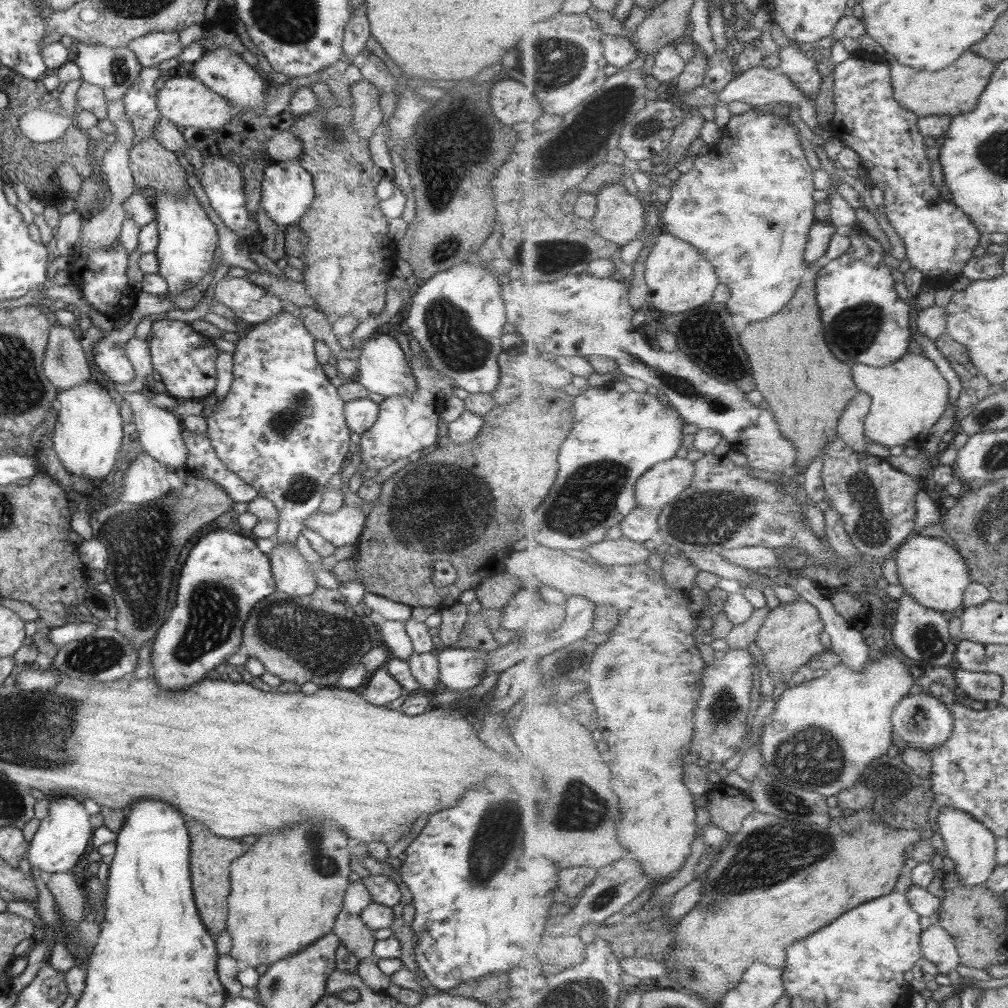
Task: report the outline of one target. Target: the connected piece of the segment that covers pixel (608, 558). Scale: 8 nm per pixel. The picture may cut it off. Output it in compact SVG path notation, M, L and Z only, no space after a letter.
M621 536L615 540L602 540L589 545L583 552L591 556L601 566L635 565L647 563L654 550L647 550L642 543Z

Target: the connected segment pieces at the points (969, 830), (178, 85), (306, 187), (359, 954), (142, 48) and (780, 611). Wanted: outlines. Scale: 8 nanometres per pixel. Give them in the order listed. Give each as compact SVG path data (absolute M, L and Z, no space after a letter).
M937 805L937 807L940 810L937 816L938 833L944 841L947 855L954 863L955 872L969 888L986 883L998 866L998 838L986 824L971 816L971 813L950 806Z
M176 76L174 78L164 78L163 86L156 92L157 111L159 115L173 123L180 129L185 129L188 126L195 128L221 128L231 116L229 115L232 109L229 102L225 98L213 93L210 89L203 86L196 79L183 78L183 76Z
M298 159L273 162L264 168L260 182L260 206L265 217L279 227L295 226L315 197L312 181L311 175L299 166Z
M339 911L331 931L355 958L372 958L374 931L363 924L358 914Z
M149 32L130 40L126 47L135 55L142 69L157 67L163 60L176 57L183 49L177 32Z
M803 598L789 604L779 604L774 608L756 640L756 646L766 657L764 664L768 667L768 674L779 681L785 679L790 682L791 676L800 666L807 665L815 654L821 655L822 652L828 651L821 637L825 628L820 611Z

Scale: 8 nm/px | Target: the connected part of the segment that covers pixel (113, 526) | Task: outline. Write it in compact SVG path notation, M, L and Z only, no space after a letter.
M189 477L185 482L157 500L137 506L108 501L89 515L92 538L107 549L105 582L113 589L116 607L115 631L125 637L133 650L138 650L157 634L167 620L167 593L171 570L177 564L179 548L203 524L230 510L232 500L213 480Z

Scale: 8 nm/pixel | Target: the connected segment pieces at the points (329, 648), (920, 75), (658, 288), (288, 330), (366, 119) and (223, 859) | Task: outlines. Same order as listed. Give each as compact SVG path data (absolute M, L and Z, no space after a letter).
M316 586L315 591L307 596L287 596L283 592L275 592L265 596L262 600L253 605L253 609L247 616L247 621L243 626L242 631L242 651L249 657L256 658L264 666L264 671L277 676L281 682L294 682L296 685L305 684L305 682L313 682L318 688L335 688L335 683L340 677L340 674L352 664L359 663L362 656L371 649L371 642L367 637L367 630L365 629L365 619L359 618L355 615L352 606L337 592L336 589L327 589L321 586Z
M971 50L965 51L951 67L936 72L913 69L895 59L890 59L890 62L895 99L903 107L917 113L919 118L933 115L949 115L955 118L975 110L987 85L991 83L995 70L994 62Z
M671 233L656 236L646 259L645 278L650 290L649 302L657 310L679 314L710 303L720 280L714 264L694 244Z
M279 311L267 320L254 324L249 330L244 331L234 344L235 350L232 354L232 381L229 390L223 395L223 400L216 403L213 413L206 419L206 435L210 438L210 445L213 447L215 456L220 463L229 471L236 474L243 482L254 488L258 496L269 499L275 510L277 510L276 532L269 539L275 546L294 546L295 538L304 528L304 520L318 510L322 501L323 493L326 491L327 480L340 472L341 462L345 460L345 453L349 448L350 430L344 421L344 402L339 398L336 388L329 383L325 377L321 365L315 359L314 338L309 335L303 327L299 315Z
M365 79L353 83L349 86L350 96L352 98L351 129L355 129L355 135L368 143L369 137L373 136L375 129L383 120L383 114L378 106L381 93L373 89Z
M186 820L185 828L189 834L190 839L190 853L189 853L189 870L190 870L190 883L192 884L193 900L198 910L203 926L210 934L211 938L215 938L217 933L220 933L225 928L227 903L226 898L230 893L229 884L229 865L233 859L239 858L245 849L240 840L235 839L223 839L219 836L214 836L203 826L203 824L195 824L195 821Z

